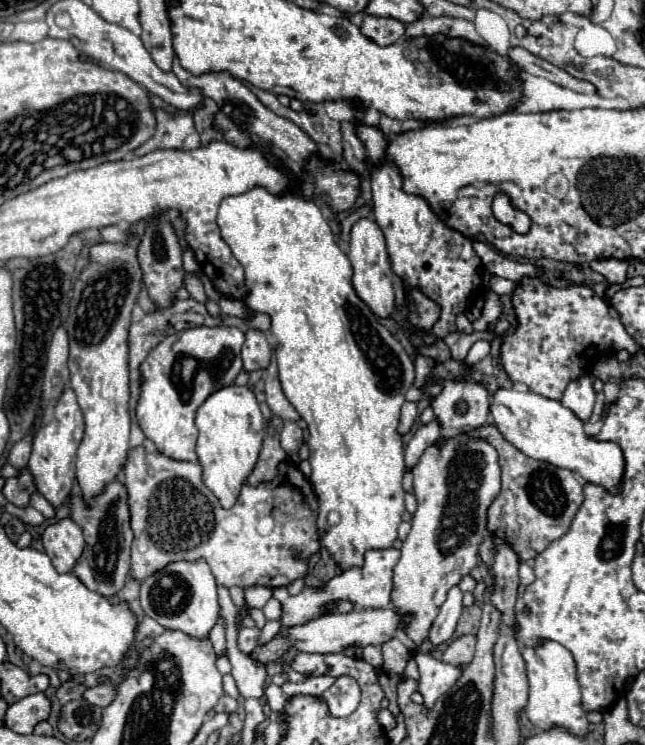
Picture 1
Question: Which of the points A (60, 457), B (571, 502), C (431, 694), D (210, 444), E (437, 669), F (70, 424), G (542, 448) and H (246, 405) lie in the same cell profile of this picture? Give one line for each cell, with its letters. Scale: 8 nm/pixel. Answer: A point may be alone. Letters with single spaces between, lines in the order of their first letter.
A F
B
C E
D H
G

